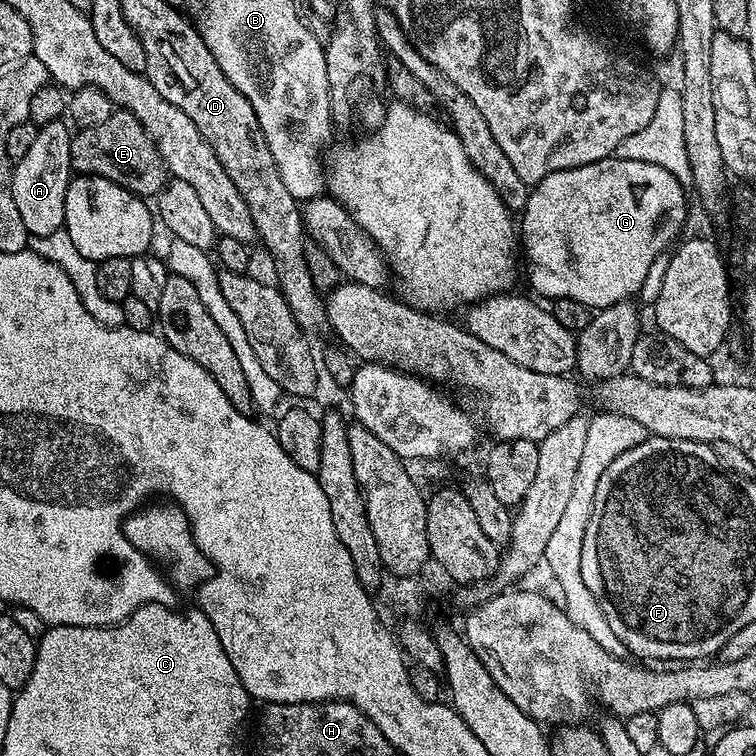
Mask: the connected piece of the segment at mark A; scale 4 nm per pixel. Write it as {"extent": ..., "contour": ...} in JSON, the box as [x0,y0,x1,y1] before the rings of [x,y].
{"extent":[12,118,74,237],"contour":[[[60,118],[37,127],[30,150],[26,150],[23,158],[15,161],[12,170],[14,206],[18,206],[18,214],[22,214],[22,222],[26,225],[29,237],[45,236],[64,227],[66,190],[74,178],[70,158],[73,133],[68,132],[67,127],[69,125]]]}

